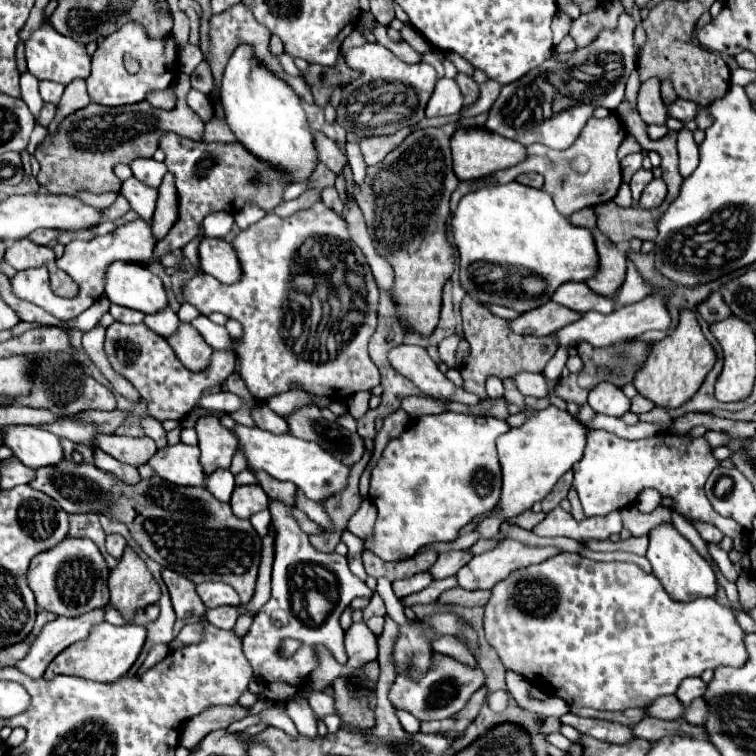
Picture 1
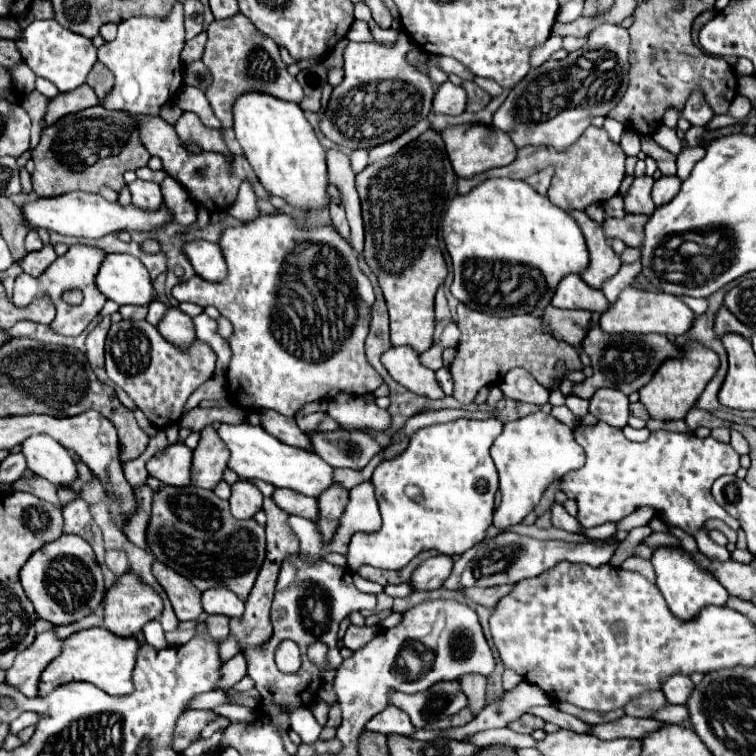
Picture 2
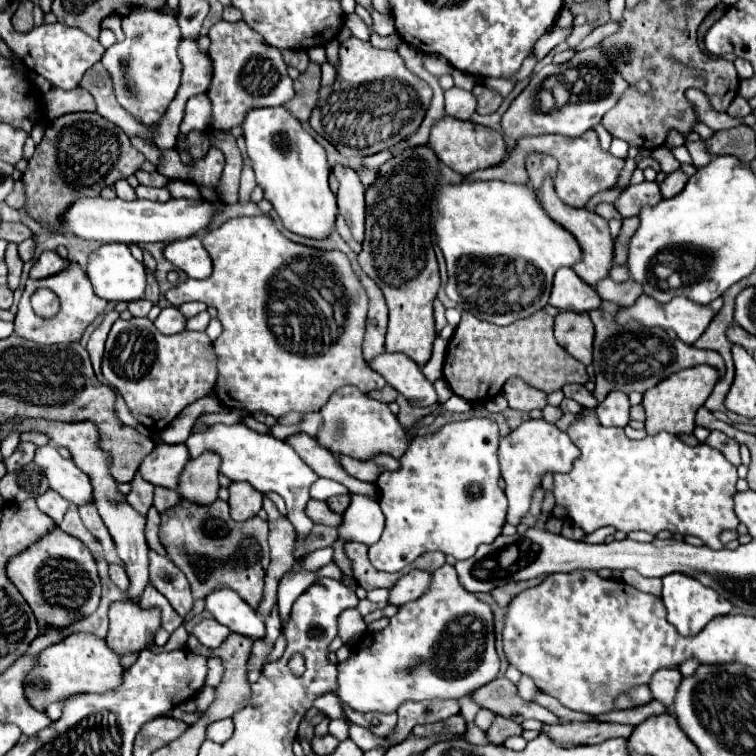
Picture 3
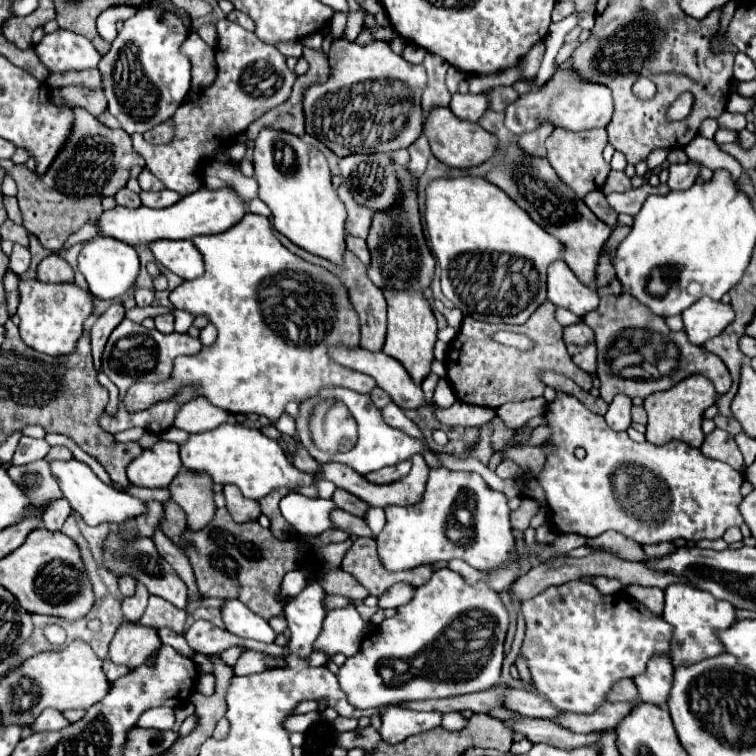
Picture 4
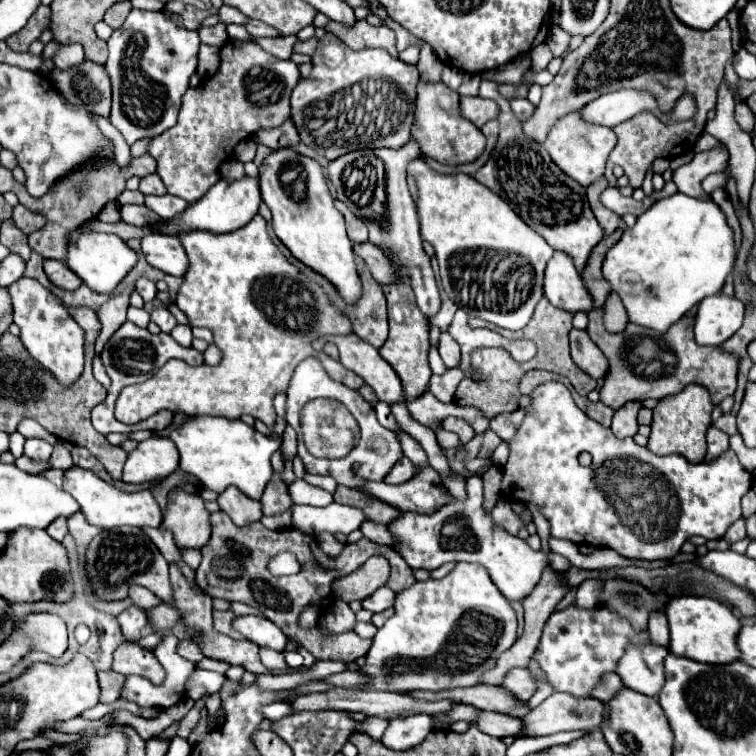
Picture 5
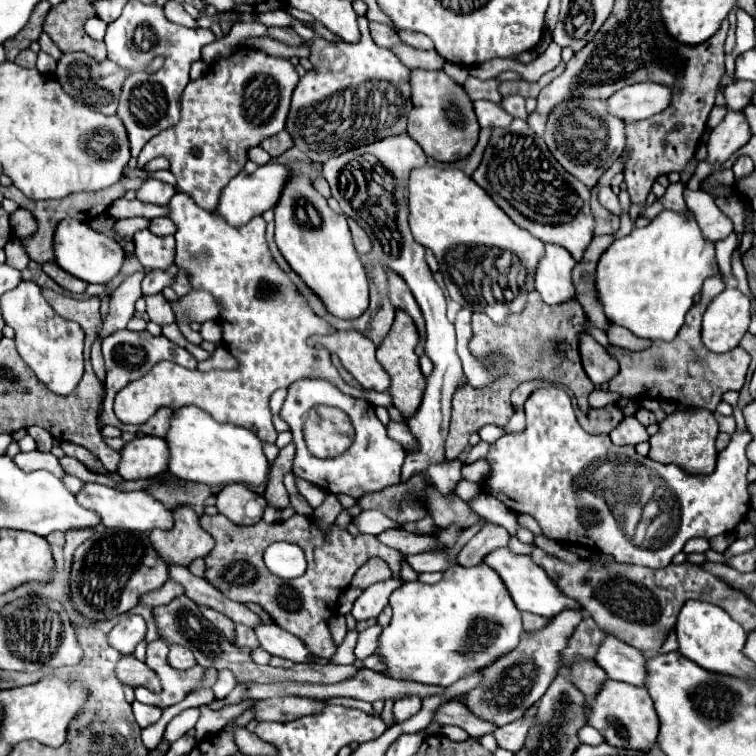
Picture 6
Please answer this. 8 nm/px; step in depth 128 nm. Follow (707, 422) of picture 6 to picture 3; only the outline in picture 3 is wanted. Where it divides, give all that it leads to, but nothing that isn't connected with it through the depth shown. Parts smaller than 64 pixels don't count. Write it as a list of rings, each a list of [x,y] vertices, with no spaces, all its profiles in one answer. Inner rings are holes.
[[[702,364],[702,366],[692,366],[686,370],[674,372],[674,376],[664,378],[664,382],[656,384],[656,388],[650,388],[648,392],[644,392],[642,406],[646,410],[646,432],[656,434],[660,430],[666,430],[670,434],[680,434],[680,432],[690,434],[694,430],[696,410],[706,402],[716,382],[718,382],[716,368]]]

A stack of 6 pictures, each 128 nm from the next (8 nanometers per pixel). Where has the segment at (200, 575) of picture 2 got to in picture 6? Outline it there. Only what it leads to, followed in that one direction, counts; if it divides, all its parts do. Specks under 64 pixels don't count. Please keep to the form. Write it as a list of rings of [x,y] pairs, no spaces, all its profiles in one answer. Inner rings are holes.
[[[204,514],[200,518],[200,524],[216,540],[214,550],[204,558],[206,560],[204,578],[230,600],[244,604],[254,602],[262,606],[278,626],[286,628],[290,634],[304,640],[306,648],[310,648],[314,656],[326,660],[332,658],[338,648],[332,640],[328,620],[334,614],[334,608],[338,606],[338,596],[342,594],[342,590],[348,588],[354,572],[372,556],[380,556],[392,568],[394,578],[402,580],[400,578],[402,554],[380,544],[376,536],[360,534],[354,538],[348,534],[348,530],[340,530],[334,526],[326,540],[324,532],[314,522],[300,514],[294,514],[292,518],[280,524],[264,524],[260,520],[254,526],[236,526],[222,514],[216,516]],[[280,540],[298,544],[304,550],[308,560],[308,570],[304,576],[294,580],[280,580],[266,570],[262,554],[270,544]],[[370,626],[370,628],[366,628],[362,632],[362,636],[358,638],[358,646],[354,650],[354,654],[356,654],[358,660],[364,660],[366,656],[374,654],[374,650],[378,648],[378,634],[380,632],[382,632],[380,626]]]

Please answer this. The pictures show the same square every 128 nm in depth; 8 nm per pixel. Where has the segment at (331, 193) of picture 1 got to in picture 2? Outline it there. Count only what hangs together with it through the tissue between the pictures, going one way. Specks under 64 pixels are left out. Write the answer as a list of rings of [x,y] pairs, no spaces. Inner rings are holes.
[[[332,198],[330,200],[330,218],[332,218],[332,224],[336,226],[336,230],[348,238],[350,230],[348,230],[348,222],[346,222],[346,214],[344,214],[344,204],[340,198]]]

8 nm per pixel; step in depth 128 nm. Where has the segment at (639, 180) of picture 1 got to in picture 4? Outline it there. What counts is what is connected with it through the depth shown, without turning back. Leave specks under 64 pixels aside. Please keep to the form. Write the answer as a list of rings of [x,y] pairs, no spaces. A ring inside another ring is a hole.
[[[644,182],[640,188],[632,188],[628,192],[622,194],[608,194],[608,204],[616,210],[616,212],[624,212],[630,216],[636,216],[644,204],[644,200],[652,194],[668,194],[668,186],[650,186],[648,182]]]

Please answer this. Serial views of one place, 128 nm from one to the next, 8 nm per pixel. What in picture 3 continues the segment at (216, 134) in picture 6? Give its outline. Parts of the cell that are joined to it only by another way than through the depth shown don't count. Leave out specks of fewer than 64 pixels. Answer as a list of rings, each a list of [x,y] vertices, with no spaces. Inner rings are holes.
[[[244,20],[240,22],[216,22],[210,32],[208,56],[212,60],[212,84],[208,88],[208,98],[212,100],[212,122],[214,130],[230,130],[240,126],[246,112],[258,106],[282,106],[294,96],[292,78],[286,72],[282,52],[264,42],[264,38],[254,32]],[[132,138],[132,144],[146,156],[146,160],[150,160],[152,164],[158,164],[160,152],[158,152],[150,142],[144,142],[144,140],[140,140],[140,138]]]

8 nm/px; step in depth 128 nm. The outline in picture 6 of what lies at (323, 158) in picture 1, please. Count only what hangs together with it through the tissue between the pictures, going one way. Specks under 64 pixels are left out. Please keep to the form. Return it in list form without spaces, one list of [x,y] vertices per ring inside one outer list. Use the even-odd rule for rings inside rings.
[[[348,218],[348,226],[350,226],[350,232],[352,232],[352,238],[354,238],[354,246],[356,246],[356,252],[358,254],[366,254],[366,252],[370,252],[370,248],[372,248],[372,244],[370,244],[370,238],[368,238],[368,234],[352,220],[352,218]]]

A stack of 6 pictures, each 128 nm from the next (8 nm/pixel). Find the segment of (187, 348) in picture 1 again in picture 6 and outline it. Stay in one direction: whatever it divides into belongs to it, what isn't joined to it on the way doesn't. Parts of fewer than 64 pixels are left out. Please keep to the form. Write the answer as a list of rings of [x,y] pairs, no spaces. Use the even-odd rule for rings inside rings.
[[[154,294],[154,296],[144,296],[148,308],[148,316],[152,322],[160,324],[160,326],[166,326],[166,324],[172,324],[174,322],[174,312],[168,304],[168,300],[162,296],[162,294]]]

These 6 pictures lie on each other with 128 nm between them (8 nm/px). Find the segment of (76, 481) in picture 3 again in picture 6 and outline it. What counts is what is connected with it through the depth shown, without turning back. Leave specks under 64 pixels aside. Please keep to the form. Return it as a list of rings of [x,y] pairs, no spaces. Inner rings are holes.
[[[86,482],[84,488],[76,494],[76,500],[84,508],[94,510],[106,528],[124,528],[124,530],[146,532],[146,530],[154,530],[154,528],[170,528],[172,526],[172,516],[166,510],[166,506],[162,502],[158,502],[154,496],[146,494],[144,490],[120,492],[120,490],[104,486],[104,484]]]

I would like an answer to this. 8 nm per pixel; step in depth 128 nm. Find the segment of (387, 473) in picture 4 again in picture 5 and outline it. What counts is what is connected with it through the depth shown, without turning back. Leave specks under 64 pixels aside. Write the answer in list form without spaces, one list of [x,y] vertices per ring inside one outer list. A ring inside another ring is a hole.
[[[400,458],[400,460],[394,464],[394,468],[388,472],[388,476],[384,478],[384,482],[386,482],[386,484],[402,484],[402,482],[410,480],[410,478],[414,476],[414,472],[416,472],[414,464],[412,464],[408,458]]]

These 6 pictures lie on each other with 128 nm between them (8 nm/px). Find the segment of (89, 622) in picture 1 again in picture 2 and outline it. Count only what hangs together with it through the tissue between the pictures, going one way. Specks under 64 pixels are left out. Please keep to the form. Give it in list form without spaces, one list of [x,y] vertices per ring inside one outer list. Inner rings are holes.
[[[54,628],[38,634],[34,644],[16,656],[12,668],[6,672],[6,682],[18,686],[26,696],[36,696],[40,674],[62,652],[62,646],[64,638],[58,638]]]

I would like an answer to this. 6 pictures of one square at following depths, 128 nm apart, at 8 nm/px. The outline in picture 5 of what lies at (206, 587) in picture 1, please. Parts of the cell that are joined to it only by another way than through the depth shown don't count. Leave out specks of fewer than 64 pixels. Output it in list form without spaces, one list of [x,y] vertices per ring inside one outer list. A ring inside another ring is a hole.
[[[252,614],[236,616],[232,620],[232,628],[236,632],[240,632],[246,640],[250,640],[258,646],[264,646],[264,648],[272,648],[272,650],[282,652],[286,646],[284,632],[274,622],[270,622],[268,618],[252,616]]]

